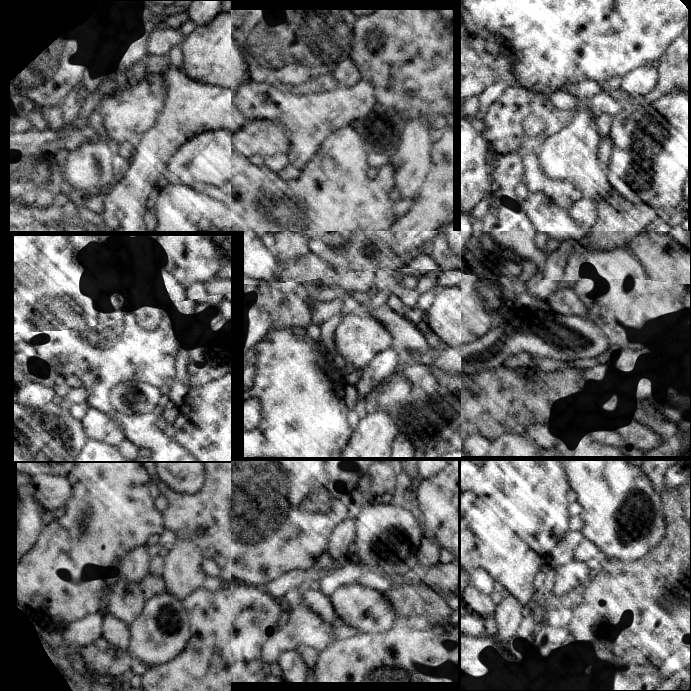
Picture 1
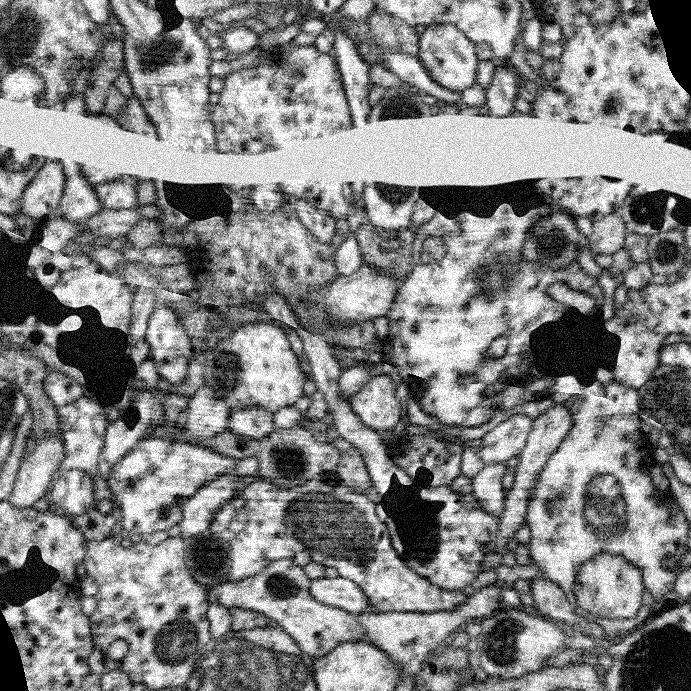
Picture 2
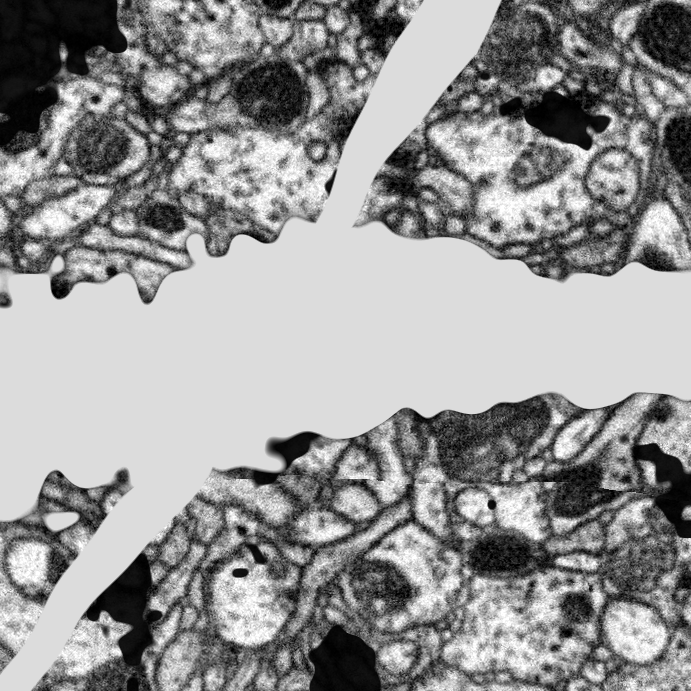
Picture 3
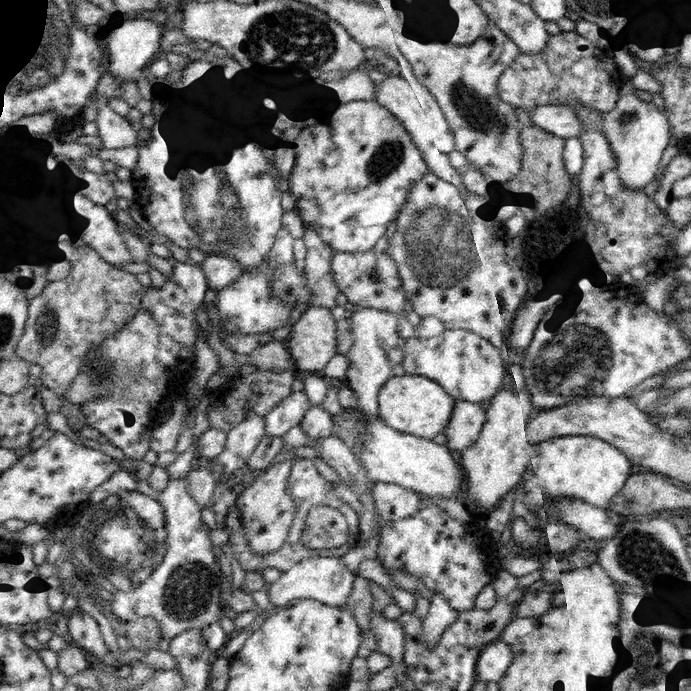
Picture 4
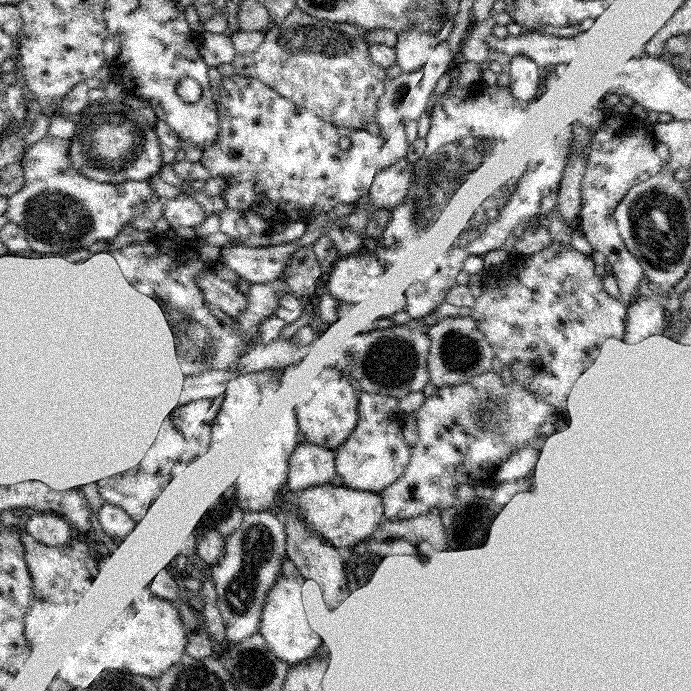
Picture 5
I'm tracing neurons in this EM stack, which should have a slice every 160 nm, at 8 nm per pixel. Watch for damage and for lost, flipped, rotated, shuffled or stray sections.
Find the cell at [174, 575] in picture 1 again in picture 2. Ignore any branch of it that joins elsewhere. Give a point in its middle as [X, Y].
[607, 236]

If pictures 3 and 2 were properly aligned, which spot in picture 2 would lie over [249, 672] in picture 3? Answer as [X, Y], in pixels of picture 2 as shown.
[18, 350]

